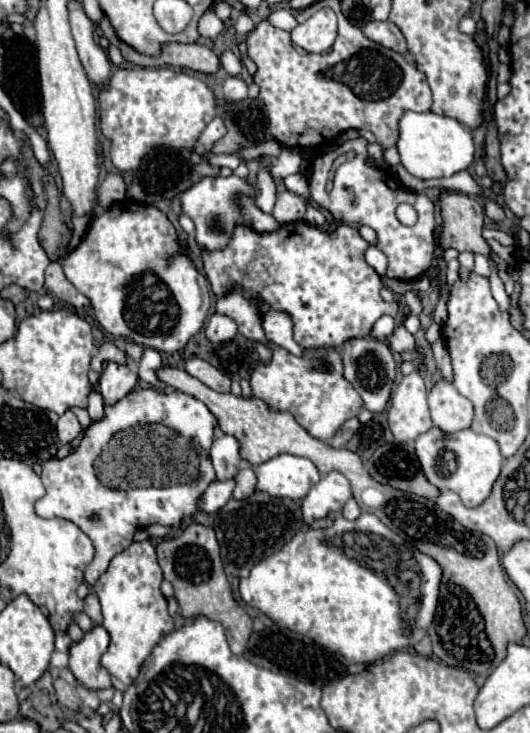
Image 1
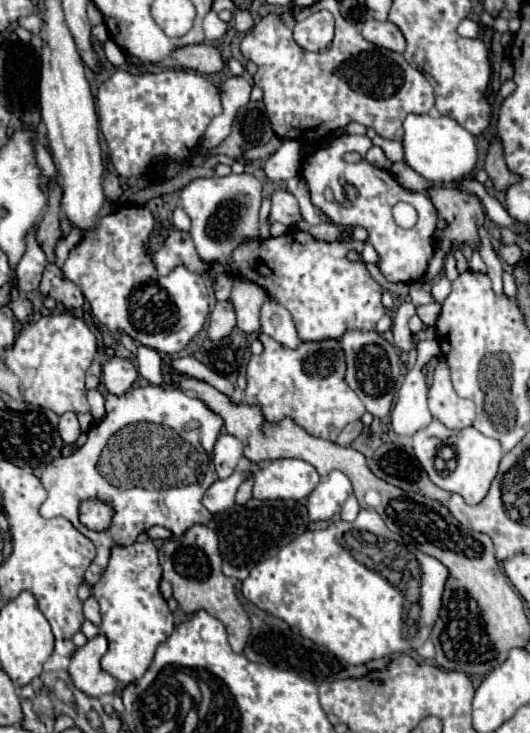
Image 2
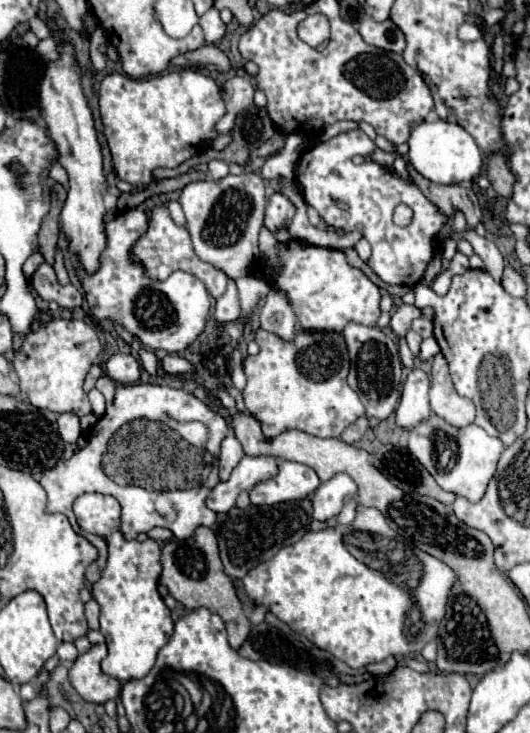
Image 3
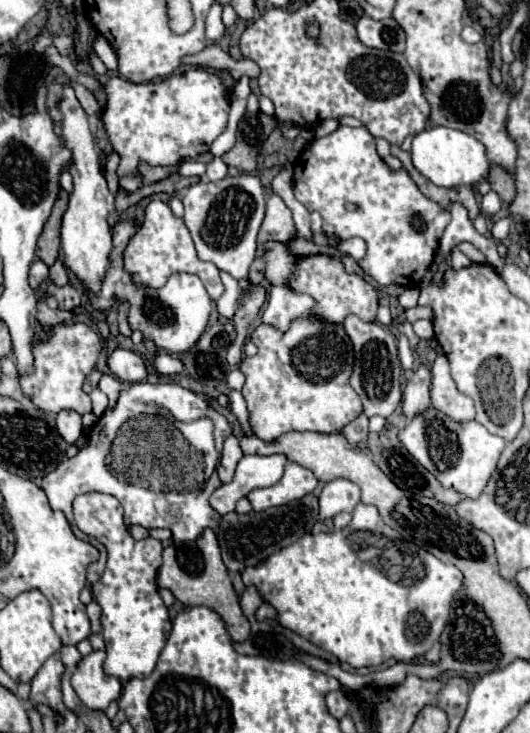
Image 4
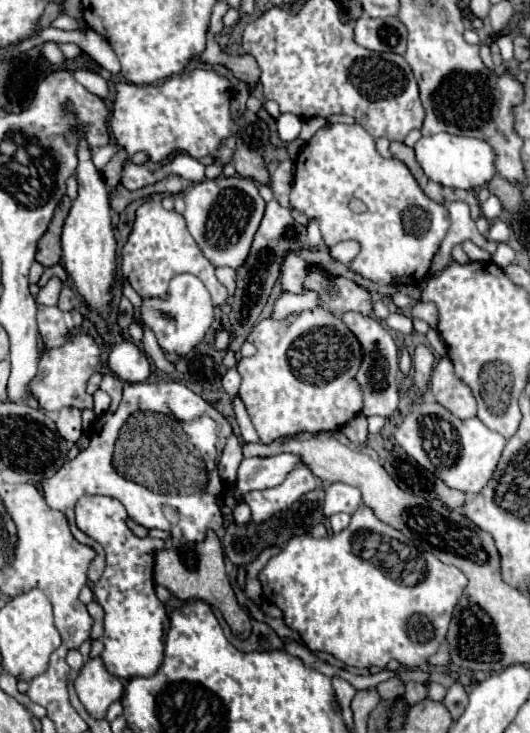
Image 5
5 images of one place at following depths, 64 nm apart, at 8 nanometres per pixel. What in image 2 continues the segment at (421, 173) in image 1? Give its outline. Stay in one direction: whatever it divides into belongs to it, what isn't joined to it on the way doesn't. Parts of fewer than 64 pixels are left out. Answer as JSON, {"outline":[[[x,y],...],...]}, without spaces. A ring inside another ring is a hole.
{"outline":[[[410,114],[404,122],[404,132],[404,160],[426,180],[432,180],[436,184],[452,184],[460,178],[470,176],[478,164],[474,136],[452,118]]]}

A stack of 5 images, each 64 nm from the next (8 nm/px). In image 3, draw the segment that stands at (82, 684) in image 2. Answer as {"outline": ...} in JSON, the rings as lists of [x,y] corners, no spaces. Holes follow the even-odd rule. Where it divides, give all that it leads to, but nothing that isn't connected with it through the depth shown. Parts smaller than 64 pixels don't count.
{"outline":[[[96,644],[86,654],[78,656],[70,668],[70,684],[86,702],[104,704],[120,694],[120,682],[100,670],[104,656],[106,644]]]}

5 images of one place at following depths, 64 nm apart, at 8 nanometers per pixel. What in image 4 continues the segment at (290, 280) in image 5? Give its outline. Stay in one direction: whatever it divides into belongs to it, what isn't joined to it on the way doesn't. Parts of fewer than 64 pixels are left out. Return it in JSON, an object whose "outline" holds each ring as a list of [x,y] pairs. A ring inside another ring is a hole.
{"outline":[[[268,244],[265,246],[266,278],[272,286],[290,286],[292,270],[296,266],[294,254],[286,244]]]}

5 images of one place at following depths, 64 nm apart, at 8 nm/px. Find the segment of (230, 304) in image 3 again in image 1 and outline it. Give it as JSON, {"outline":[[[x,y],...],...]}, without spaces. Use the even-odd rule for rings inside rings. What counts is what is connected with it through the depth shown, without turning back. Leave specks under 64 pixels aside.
{"outline":[[[212,314],[212,318],[206,324],[206,336],[210,340],[218,340],[220,336],[236,336],[238,328],[236,322],[232,322],[232,318],[224,316],[224,314]]]}

